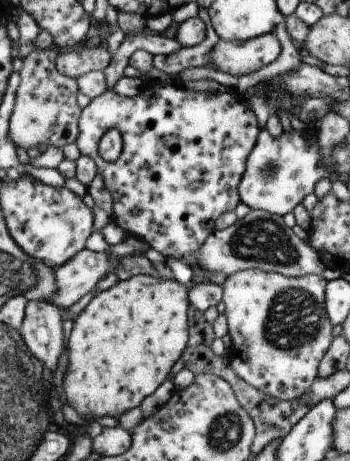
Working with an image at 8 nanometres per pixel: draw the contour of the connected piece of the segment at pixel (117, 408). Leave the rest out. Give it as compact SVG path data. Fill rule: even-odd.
M135 275L94 295L72 320L67 340L67 366L62 377L62 394L67 404L85 420L101 416L117 419L123 412L138 407L145 396L166 380L169 369L185 348L188 306L187 288L159 276Z

